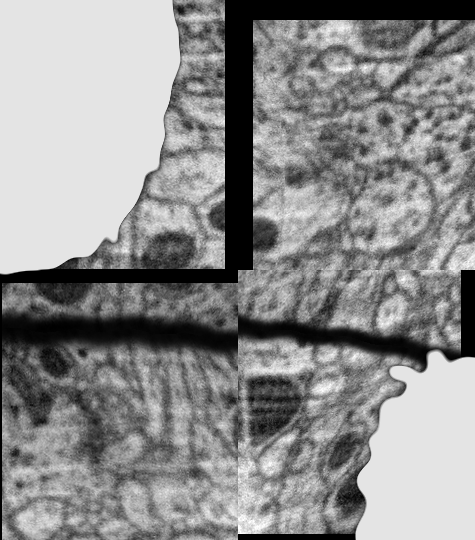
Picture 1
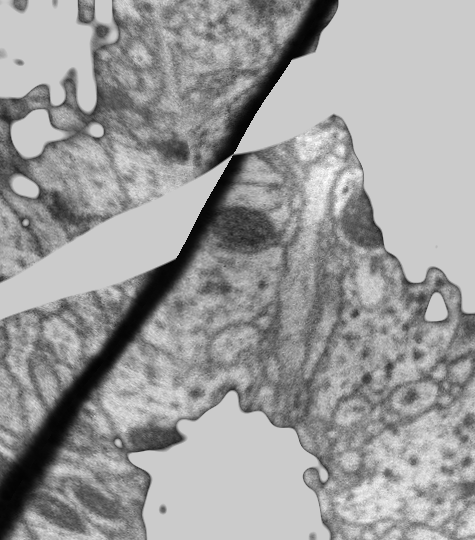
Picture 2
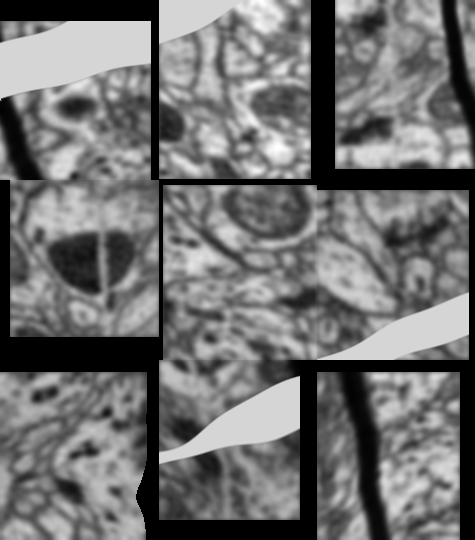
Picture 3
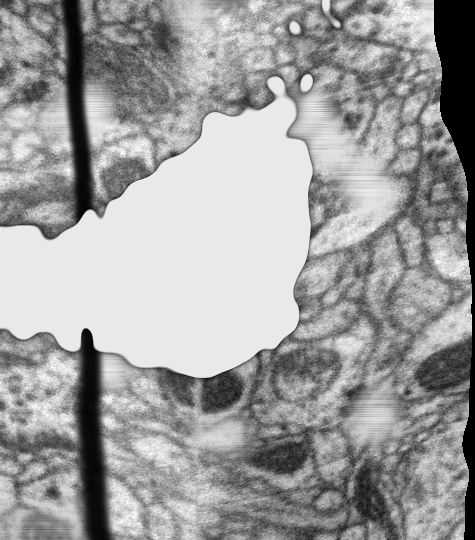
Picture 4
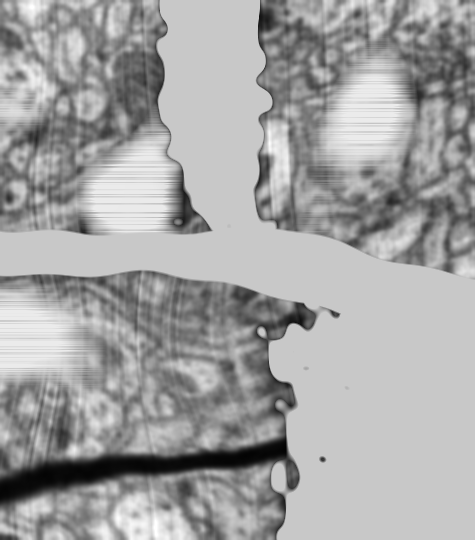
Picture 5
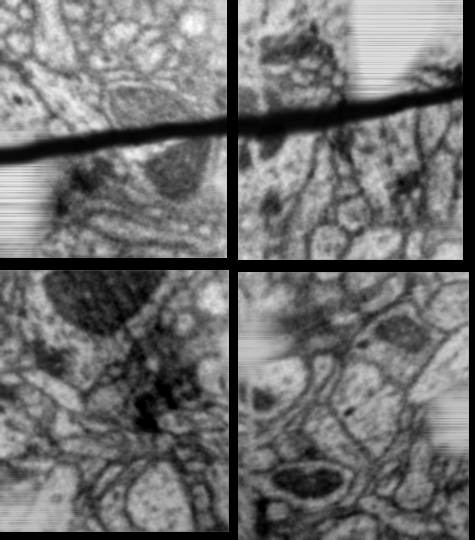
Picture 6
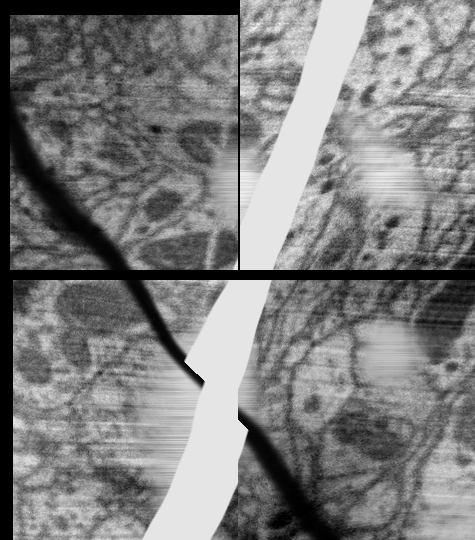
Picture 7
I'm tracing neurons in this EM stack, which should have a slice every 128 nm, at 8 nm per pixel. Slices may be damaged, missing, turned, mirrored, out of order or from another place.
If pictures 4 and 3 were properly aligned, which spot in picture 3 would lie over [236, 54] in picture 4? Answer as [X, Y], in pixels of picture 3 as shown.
[354, 86]

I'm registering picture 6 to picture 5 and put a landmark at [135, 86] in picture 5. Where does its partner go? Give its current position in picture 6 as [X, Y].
[143, 117]

